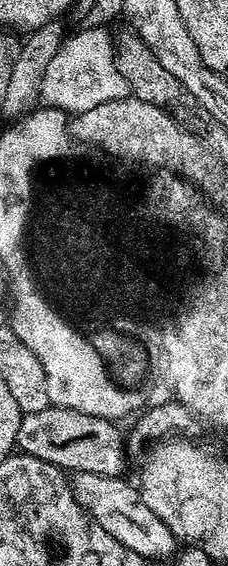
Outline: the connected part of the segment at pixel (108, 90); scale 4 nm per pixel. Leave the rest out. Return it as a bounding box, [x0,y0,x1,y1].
[41,28,128,115]

